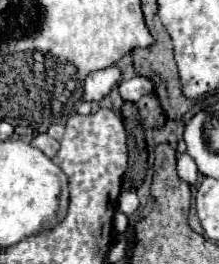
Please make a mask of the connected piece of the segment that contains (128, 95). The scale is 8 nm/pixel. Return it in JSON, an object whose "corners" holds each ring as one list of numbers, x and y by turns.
{"corners":[[135,75,133,79,127,79,127,81,121,81,119,83,121,97,125,101,133,101,133,103,137,103,143,95,153,93,153,89,155,89,153,81,147,79,147,77,141,77,141,75]]}

